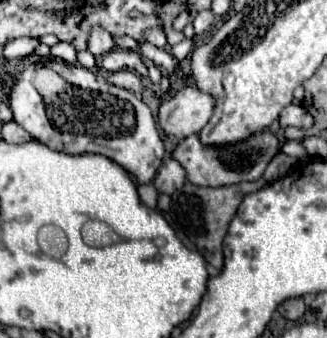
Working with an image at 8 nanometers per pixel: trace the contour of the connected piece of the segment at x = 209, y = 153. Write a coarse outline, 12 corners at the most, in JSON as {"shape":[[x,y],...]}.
{"shape":[[261,130],[237,144],[207,146],[199,136],[173,156],[189,182],[255,182],[281,152]]}

